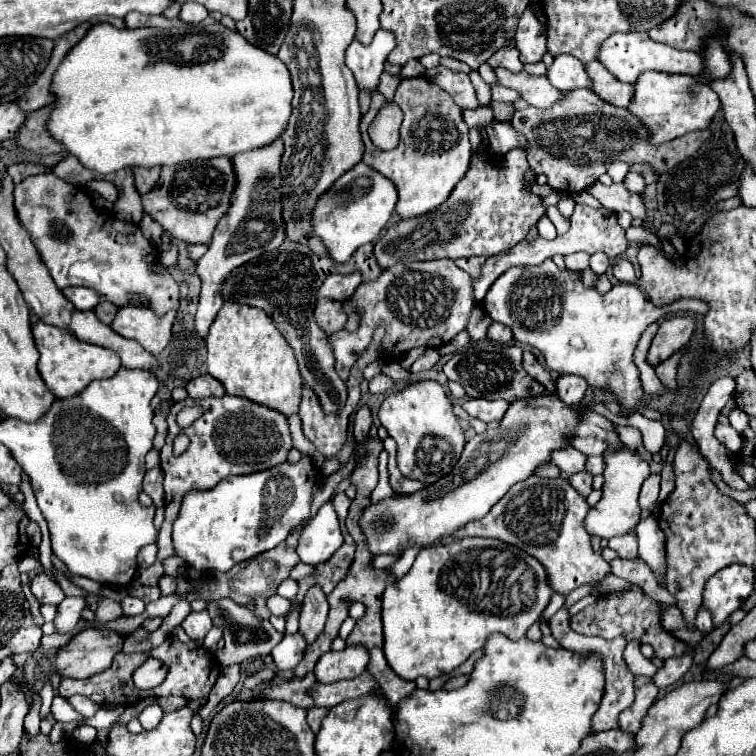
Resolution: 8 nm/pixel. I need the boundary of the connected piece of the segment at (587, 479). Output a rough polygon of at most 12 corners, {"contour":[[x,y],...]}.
{"contour":[[582,470],[568,480],[586,496],[592,492],[592,474]]}

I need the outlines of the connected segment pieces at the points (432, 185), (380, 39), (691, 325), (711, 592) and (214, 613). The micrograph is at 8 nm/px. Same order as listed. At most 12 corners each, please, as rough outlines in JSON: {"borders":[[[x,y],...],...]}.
{"borders":[[[424,76],[404,78],[400,142],[362,160],[396,184],[396,212],[440,206],[472,154],[462,108]],[[384,28],[370,44],[352,40],[346,66],[360,88],[376,90],[396,40]],[[674,314],[660,322],[648,350],[658,366],[696,332],[696,320]],[[730,564],[704,588],[716,626],[754,592],[754,570]],[[232,598],[208,602],[224,632],[222,668],[268,656],[282,640],[268,620]]]}

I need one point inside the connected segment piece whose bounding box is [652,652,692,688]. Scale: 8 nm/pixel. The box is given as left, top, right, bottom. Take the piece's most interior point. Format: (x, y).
(673, 669)

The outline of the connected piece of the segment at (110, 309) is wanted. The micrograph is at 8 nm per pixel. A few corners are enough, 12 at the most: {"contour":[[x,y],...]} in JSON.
{"contour":[[100,302],[94,310],[104,324],[112,324],[118,306]]}

